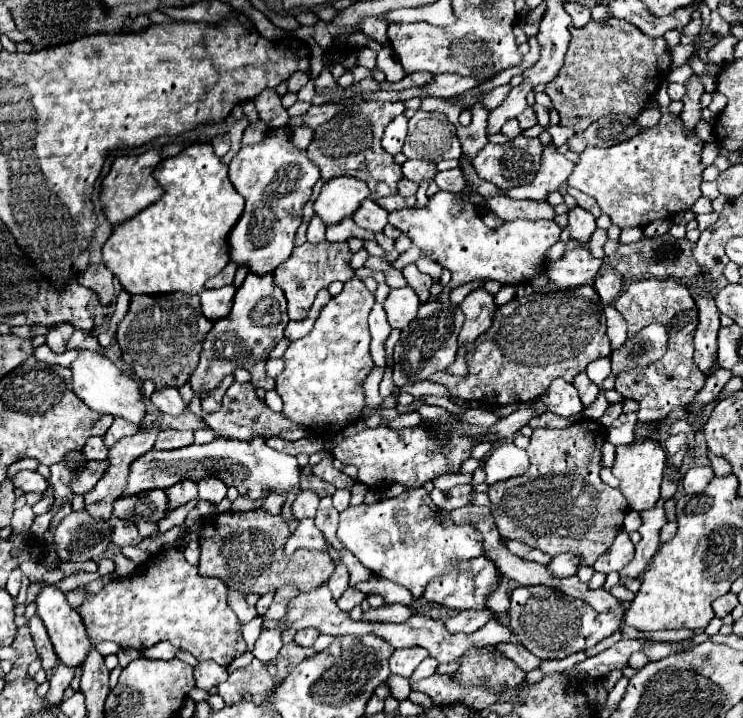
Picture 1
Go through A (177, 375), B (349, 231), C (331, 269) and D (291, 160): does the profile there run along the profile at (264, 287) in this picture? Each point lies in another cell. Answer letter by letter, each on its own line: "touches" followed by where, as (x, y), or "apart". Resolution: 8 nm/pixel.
A: touches (200, 352)
B: apart
C: touches (283, 294)
D: touches (259, 273)

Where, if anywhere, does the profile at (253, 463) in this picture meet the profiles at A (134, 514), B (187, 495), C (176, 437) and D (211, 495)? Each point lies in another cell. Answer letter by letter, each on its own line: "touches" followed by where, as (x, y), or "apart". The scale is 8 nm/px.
A: touches (144, 491)
B: touches (180, 480)
C: touches (172, 449)
D: touches (214, 477)

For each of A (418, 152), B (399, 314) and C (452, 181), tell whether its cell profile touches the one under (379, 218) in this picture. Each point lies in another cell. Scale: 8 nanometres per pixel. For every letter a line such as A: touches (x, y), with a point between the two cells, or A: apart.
A: apart
B: apart
C: apart

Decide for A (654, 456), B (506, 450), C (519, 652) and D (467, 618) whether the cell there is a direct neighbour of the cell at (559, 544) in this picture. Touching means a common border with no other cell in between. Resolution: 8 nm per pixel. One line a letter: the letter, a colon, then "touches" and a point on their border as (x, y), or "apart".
A: touches (624, 497)
B: touches (517, 475)
C: apart
D: apart

